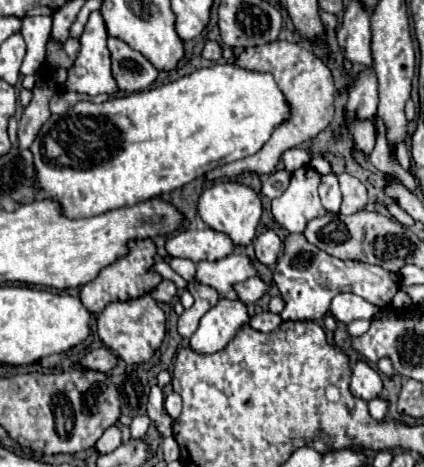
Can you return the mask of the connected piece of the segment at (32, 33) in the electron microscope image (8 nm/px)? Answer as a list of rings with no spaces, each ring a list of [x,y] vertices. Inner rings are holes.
[[[34,16],[22,18],[22,36],[26,40],[26,58],[22,62],[22,76],[38,72],[46,62],[46,44],[50,38],[52,18],[48,16]]]

